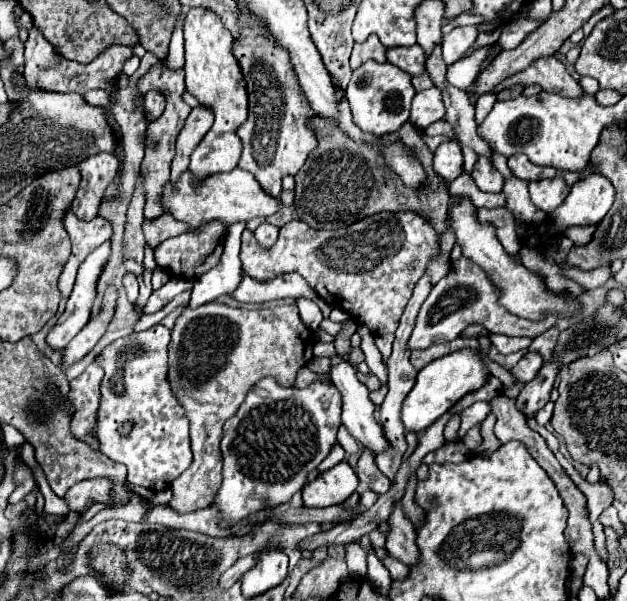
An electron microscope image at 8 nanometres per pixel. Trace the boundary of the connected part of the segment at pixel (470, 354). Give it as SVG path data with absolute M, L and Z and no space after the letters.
M471 349L455 351L451 355L445 355L441 359L431 361L427 367L423 367L417 373L417 381L415 381L413 389L403 399L401 421L405 425L405 431L411 431L411 433L425 431L431 423L435 423L461 397L465 397L467 393L471 393L479 385L483 385L483 381L487 379L487 373L489 371L483 365L483 361L479 359L479 353L477 351L471 351Z

